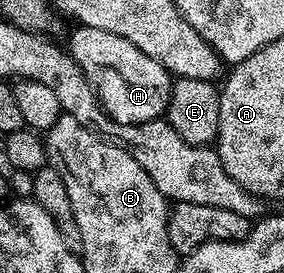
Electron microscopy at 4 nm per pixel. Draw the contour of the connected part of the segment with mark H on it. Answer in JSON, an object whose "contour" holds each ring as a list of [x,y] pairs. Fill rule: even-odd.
{"contour":[[[92,27],[74,28],[69,54],[81,69],[87,84],[104,113],[116,123],[148,123],[163,119],[171,96],[173,76],[153,57],[141,53],[133,41],[117,37],[117,33],[105,33],[105,29]]]}

